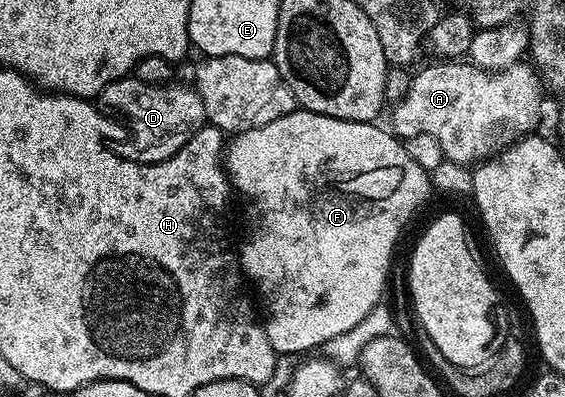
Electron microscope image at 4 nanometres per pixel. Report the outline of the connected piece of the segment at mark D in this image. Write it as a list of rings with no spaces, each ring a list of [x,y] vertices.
[[[134,77],[118,79],[105,85],[98,95],[97,111],[102,118],[104,115],[127,130],[131,139],[125,140],[117,151],[123,158],[136,159],[138,163],[160,163],[173,157],[207,123],[199,92],[191,85],[182,87],[178,81],[142,83]]]

